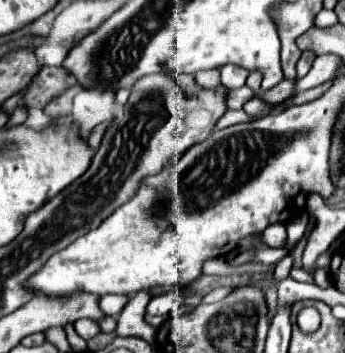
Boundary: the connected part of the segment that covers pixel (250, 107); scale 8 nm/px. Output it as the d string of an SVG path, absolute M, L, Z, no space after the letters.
M251 98L251 100L247 100L245 104L243 104L243 110L249 114L249 116L257 116L257 114L261 114L261 116L265 116L265 114L269 114L269 110L271 110L273 106L267 106L267 104L261 104L257 98Z

